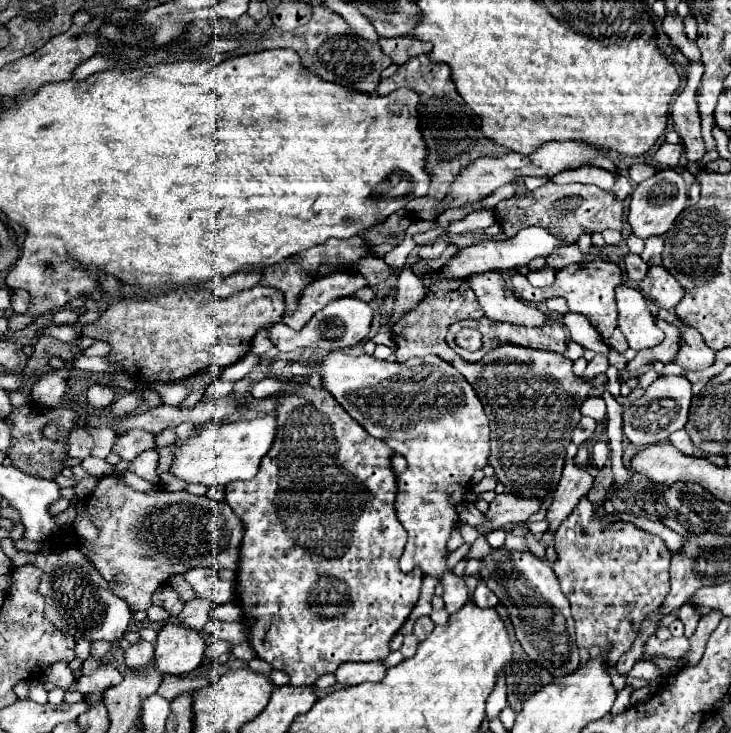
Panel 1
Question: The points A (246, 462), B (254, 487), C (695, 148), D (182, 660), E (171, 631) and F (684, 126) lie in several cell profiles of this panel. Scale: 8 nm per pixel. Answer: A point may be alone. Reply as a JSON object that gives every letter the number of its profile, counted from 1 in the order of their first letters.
{"A":1,"B":2,"C":3,"D":4,"E":4,"F":3}

